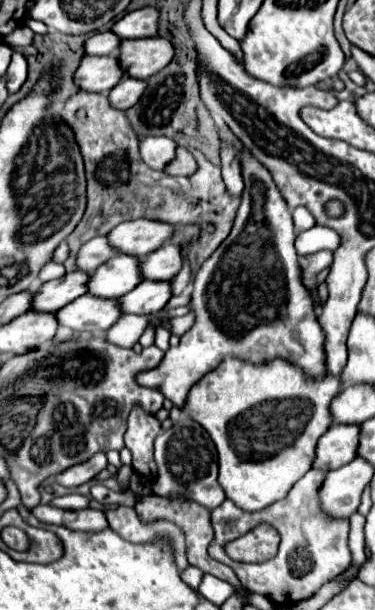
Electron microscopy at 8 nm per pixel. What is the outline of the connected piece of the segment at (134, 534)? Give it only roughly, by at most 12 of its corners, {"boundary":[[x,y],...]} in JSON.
{"boundary":[[106,507],[108,525],[130,543],[168,535],[184,571],[184,531],[158,519],[142,523],[134,507]]}

